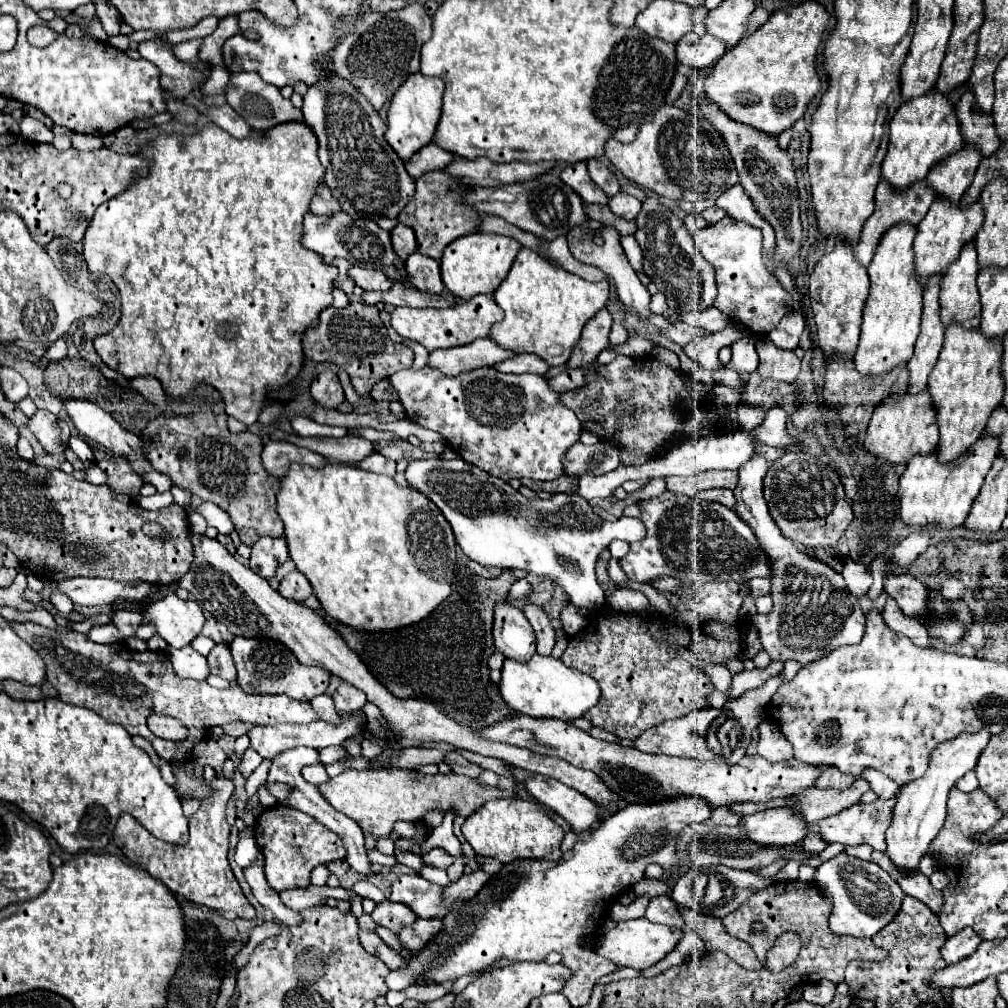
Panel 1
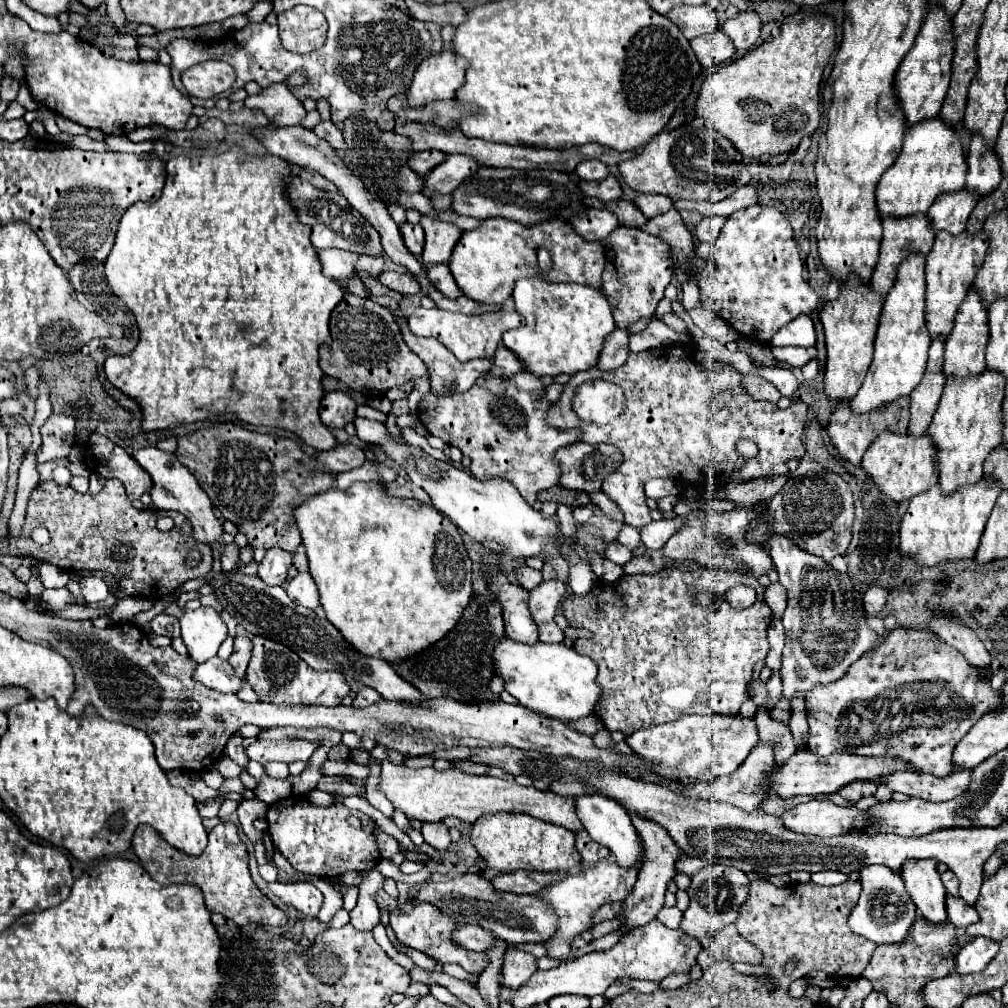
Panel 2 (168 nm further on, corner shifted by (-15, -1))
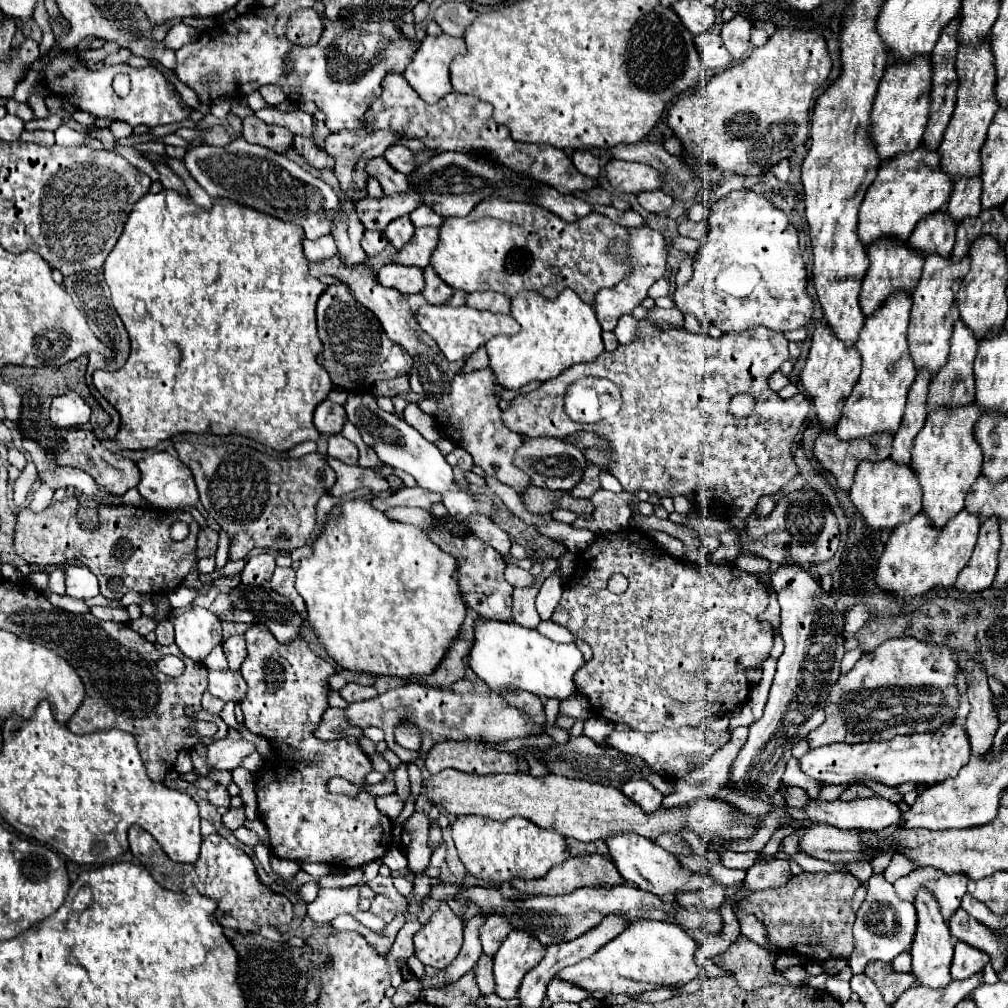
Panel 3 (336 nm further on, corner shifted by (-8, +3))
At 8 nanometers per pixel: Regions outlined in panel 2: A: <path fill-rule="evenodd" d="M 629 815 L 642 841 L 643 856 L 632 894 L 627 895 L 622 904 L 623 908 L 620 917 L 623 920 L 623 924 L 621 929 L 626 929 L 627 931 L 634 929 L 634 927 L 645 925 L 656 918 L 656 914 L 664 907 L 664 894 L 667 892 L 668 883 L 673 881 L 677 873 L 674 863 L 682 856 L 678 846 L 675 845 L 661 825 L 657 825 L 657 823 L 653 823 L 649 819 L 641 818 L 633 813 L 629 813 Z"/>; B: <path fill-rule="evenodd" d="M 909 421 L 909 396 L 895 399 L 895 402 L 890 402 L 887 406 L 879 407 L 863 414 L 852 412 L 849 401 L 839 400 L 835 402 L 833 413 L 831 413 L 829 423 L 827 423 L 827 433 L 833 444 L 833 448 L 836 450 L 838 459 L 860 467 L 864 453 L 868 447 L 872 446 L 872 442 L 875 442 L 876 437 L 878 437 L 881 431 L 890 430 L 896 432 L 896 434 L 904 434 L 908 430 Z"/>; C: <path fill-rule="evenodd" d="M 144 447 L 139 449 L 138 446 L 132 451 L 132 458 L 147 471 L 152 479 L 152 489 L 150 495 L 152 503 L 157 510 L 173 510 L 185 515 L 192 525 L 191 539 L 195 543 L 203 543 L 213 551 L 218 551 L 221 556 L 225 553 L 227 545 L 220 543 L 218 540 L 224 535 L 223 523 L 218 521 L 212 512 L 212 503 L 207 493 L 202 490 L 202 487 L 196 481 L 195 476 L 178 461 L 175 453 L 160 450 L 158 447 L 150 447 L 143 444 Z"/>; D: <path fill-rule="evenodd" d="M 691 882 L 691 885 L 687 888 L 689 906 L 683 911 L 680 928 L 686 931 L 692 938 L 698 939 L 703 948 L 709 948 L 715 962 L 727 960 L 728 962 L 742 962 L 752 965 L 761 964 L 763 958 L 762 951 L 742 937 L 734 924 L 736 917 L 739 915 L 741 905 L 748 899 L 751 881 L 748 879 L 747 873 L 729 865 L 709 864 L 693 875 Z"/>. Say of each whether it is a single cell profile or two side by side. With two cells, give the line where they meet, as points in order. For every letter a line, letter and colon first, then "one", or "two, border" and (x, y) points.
A: one
B: one
C: one
D: two, border (733, 924), (727, 924), (717, 930), (710, 937), (709, 947)

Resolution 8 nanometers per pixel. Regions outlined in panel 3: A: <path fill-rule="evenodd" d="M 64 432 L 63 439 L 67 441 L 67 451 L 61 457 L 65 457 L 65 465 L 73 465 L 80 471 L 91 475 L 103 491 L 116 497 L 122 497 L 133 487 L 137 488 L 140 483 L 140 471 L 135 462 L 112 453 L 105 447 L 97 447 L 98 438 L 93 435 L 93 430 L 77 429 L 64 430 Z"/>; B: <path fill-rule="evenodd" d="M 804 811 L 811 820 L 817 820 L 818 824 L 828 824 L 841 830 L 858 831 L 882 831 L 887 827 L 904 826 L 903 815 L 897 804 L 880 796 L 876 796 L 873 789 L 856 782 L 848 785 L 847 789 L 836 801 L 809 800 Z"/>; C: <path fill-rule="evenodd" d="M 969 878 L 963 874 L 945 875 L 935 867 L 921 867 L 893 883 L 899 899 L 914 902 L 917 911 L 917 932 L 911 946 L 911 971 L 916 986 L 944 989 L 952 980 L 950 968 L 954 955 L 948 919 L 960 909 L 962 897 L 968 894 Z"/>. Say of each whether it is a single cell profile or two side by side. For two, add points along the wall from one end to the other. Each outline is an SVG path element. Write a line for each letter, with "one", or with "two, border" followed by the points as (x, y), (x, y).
A: one
B: two, border (875, 796), (853, 798), (851, 800), (839, 799)
C: two, border (914, 901), (915, 894), (923, 887), (933, 897), (940, 915), (947, 922)

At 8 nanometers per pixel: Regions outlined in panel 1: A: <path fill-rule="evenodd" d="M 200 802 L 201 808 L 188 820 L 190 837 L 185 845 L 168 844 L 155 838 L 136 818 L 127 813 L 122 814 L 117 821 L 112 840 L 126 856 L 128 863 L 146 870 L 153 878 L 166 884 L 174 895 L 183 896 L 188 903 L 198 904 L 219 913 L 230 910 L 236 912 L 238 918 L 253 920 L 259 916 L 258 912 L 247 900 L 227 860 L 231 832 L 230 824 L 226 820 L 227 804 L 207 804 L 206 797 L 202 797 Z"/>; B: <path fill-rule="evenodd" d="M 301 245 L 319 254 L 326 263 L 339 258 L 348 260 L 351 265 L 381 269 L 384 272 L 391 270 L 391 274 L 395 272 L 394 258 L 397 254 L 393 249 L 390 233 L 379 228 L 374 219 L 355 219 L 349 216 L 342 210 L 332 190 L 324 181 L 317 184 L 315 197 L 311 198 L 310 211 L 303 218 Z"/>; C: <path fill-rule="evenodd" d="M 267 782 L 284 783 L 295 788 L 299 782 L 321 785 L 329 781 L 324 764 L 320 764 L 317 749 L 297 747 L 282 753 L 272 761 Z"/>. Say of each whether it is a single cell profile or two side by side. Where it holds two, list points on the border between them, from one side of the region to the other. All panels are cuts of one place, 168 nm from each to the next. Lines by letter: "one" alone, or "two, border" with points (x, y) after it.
A: one
B: two, border (341, 209), (328, 215), (310, 211)
C: two, border (319, 763), (308, 764), (300, 771), (300, 775), (305, 780)

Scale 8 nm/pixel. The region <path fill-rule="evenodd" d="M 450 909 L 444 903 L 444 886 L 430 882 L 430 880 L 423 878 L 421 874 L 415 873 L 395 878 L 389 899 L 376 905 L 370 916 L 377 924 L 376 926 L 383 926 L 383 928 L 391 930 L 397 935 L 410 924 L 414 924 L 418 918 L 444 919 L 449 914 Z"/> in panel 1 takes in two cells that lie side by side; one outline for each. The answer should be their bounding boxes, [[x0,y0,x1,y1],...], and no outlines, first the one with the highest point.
[[388,873,451,919],[370,899,418,935]]

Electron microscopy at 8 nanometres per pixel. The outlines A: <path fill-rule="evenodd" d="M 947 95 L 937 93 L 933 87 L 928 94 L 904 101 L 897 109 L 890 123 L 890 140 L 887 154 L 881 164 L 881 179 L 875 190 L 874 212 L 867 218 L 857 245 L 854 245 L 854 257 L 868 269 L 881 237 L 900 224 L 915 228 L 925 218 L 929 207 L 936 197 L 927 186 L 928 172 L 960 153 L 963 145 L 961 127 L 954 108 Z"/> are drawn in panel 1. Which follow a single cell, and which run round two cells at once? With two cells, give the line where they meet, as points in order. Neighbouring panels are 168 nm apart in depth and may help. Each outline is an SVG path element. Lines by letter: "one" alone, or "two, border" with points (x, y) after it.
A: two, border (882, 180), (884, 179), (893, 189), (898, 190), (903, 190), (913, 184), (925, 181)

